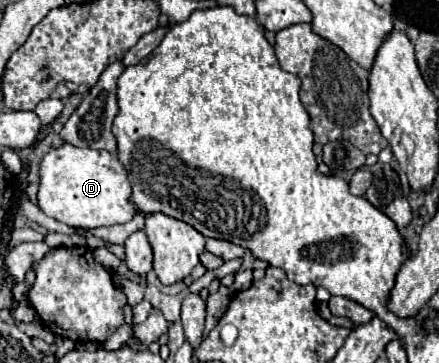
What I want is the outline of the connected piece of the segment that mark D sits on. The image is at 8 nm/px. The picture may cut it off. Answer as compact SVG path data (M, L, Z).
M62 144L50 150L40 164L40 186L38 186L38 206L40 210L68 226L92 230L100 226L114 226L128 222L136 208L130 204L130 182L120 160L106 150L76 148L72 144Z

